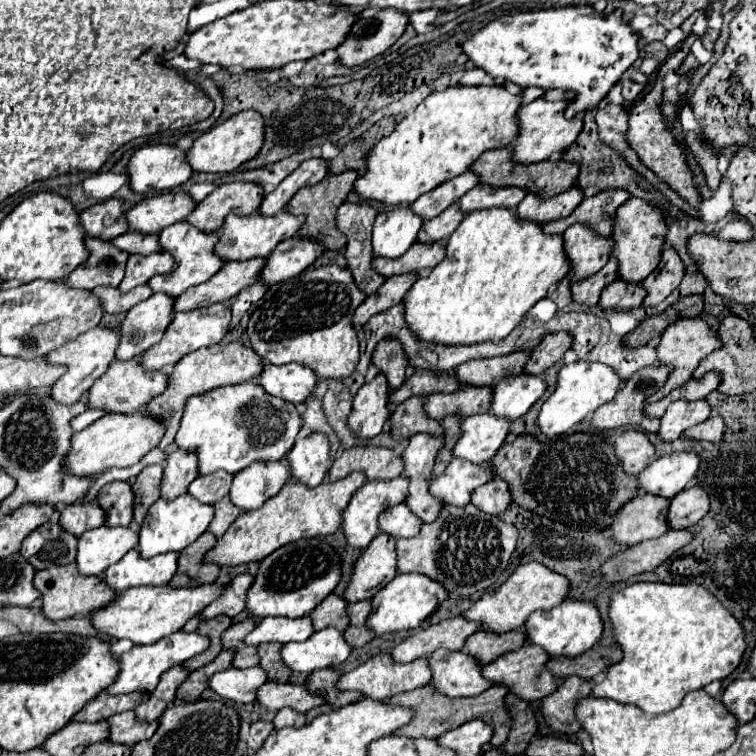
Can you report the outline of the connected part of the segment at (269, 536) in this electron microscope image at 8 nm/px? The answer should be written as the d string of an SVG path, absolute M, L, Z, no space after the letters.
M350 473L336 483L322 483L314 489L304 489L300 483L286 483L278 495L268 499L260 509L242 513L228 531L218 539L216 547L206 553L204 561L218 567L238 567L246 563L258 563L276 549L294 543L298 539L312 539L332 535L340 529L340 513L352 499L356 489L364 485L362 473Z

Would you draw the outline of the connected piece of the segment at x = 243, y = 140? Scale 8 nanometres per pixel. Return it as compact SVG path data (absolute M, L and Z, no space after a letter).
M240 111L228 117L224 123L202 133L198 139L194 139L194 143L186 151L186 161L196 173L230 173L260 151L262 137L264 137L262 117L256 111Z

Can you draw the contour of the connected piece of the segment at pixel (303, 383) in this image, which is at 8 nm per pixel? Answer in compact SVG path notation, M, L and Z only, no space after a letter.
M264 363L262 373L256 377L256 381L274 397L280 397L288 403L300 405L310 395L310 391L316 387L316 375L312 369L296 363L288 365L272 365Z

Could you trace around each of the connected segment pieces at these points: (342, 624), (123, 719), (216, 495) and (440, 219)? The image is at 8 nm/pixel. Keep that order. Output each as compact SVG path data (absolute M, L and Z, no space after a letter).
M328 595L312 613L310 613L314 631L322 631L326 627L334 627L338 631L344 631L348 627L348 615L346 615L346 603L340 595Z
M134 711L118 713L108 719L108 741L110 743L120 743L120 745L136 745L140 741L146 741L154 735L158 727L158 721L152 723L140 723L134 717Z
M212 473L212 475L206 475L206 477L196 477L190 483L188 493L204 505L214 505L222 497L228 495L230 483L232 483L230 473Z
M454 203L450 205L446 211L442 211L436 219L432 221L424 221L416 241L420 243L432 243L432 241L446 241L450 237L450 233L460 225L460 221L464 219L464 213L460 211L460 207Z

